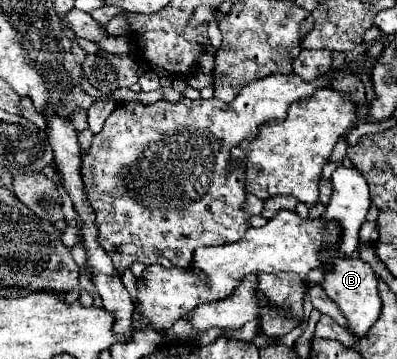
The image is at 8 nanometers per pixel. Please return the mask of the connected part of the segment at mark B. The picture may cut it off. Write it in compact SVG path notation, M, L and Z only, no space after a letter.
M335 258L333 264L325 272L325 280L323 280L321 286L323 286L325 294L331 296L331 300L337 302L339 310L345 314L345 318L347 318L349 326L353 328L355 336L359 336L359 338L365 336L381 314L381 298L379 298L379 290L377 290L377 276L371 270L371 266L365 264L359 258Z

